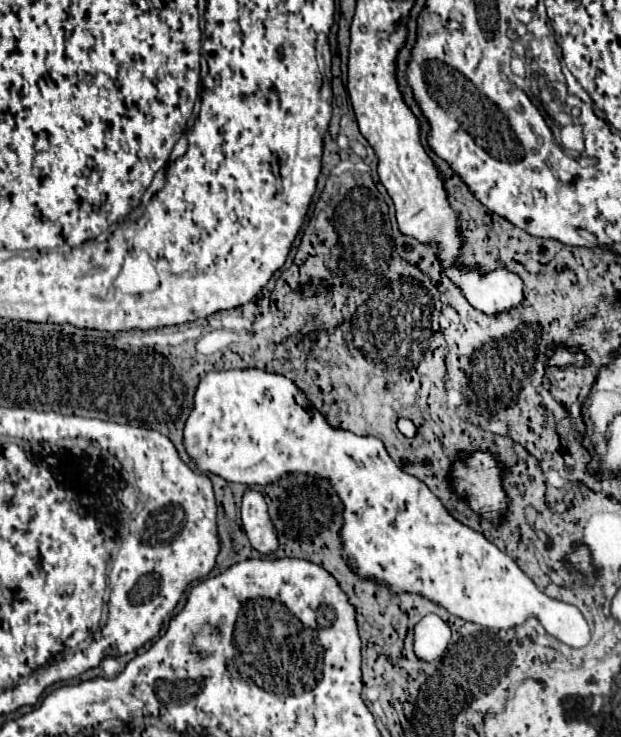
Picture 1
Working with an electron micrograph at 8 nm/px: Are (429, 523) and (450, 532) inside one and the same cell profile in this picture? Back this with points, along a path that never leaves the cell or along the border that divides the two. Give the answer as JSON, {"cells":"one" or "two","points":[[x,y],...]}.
{"cells":"one","points":[[437,536]]}

